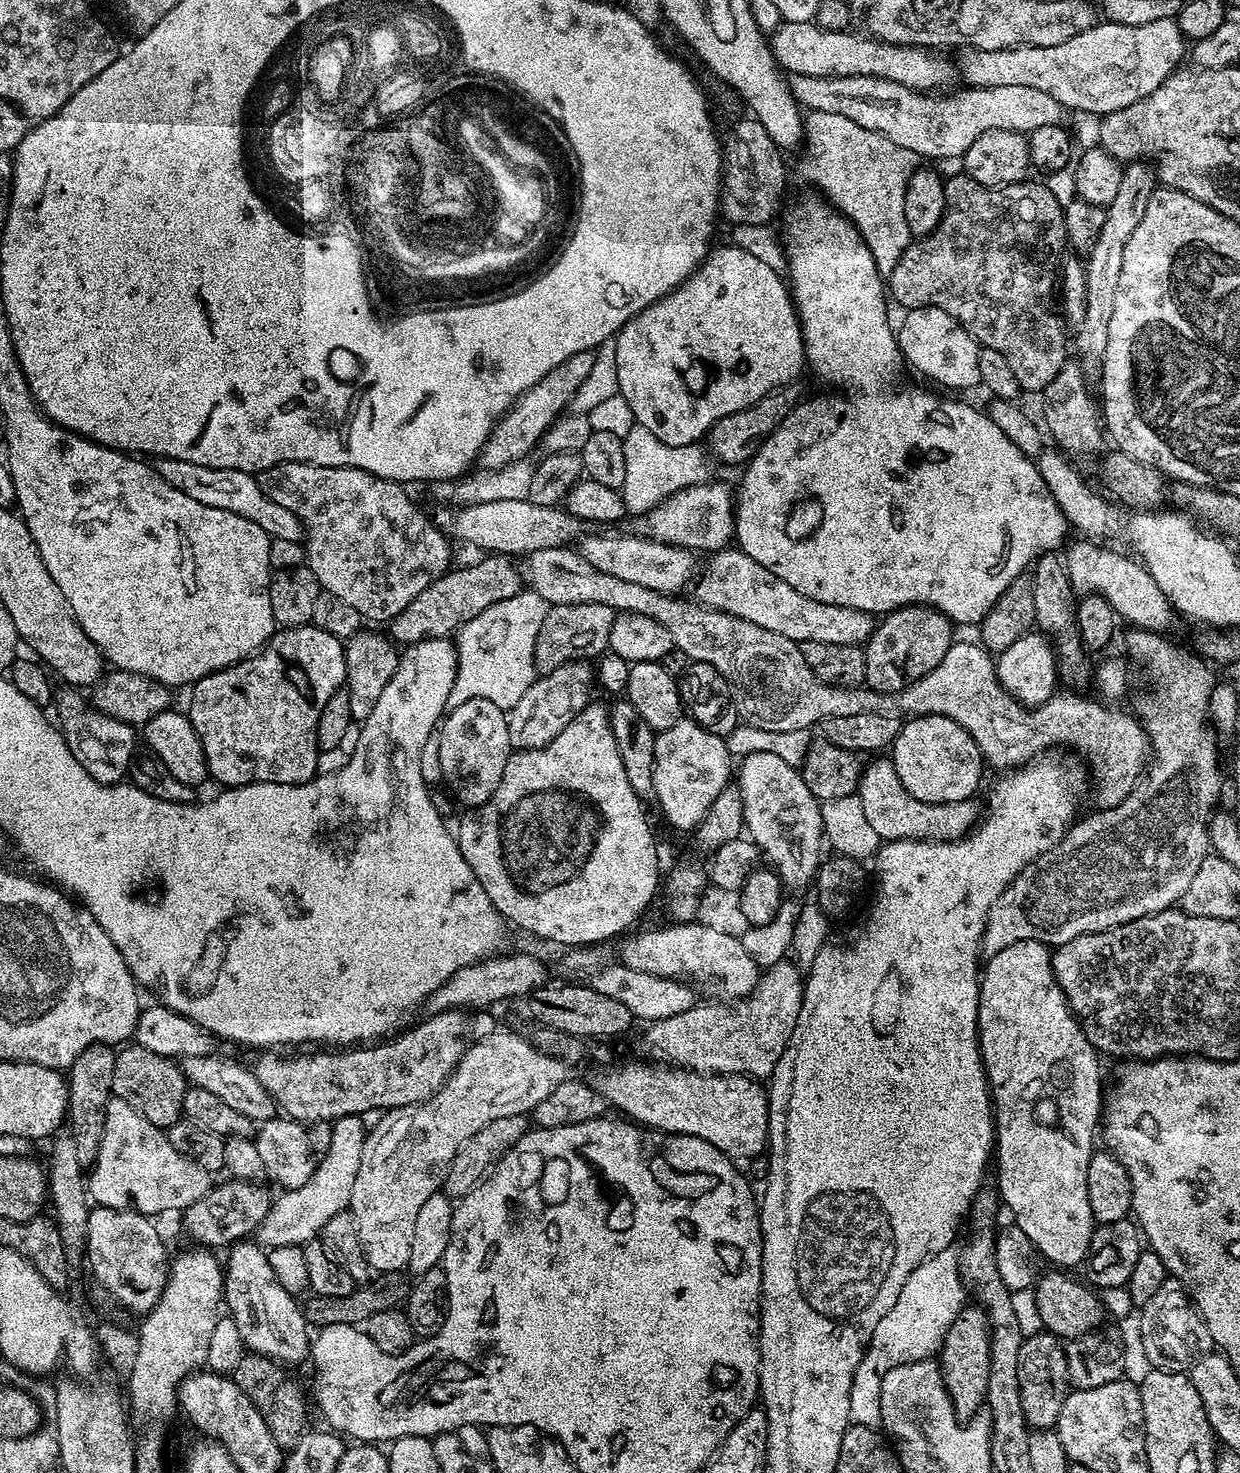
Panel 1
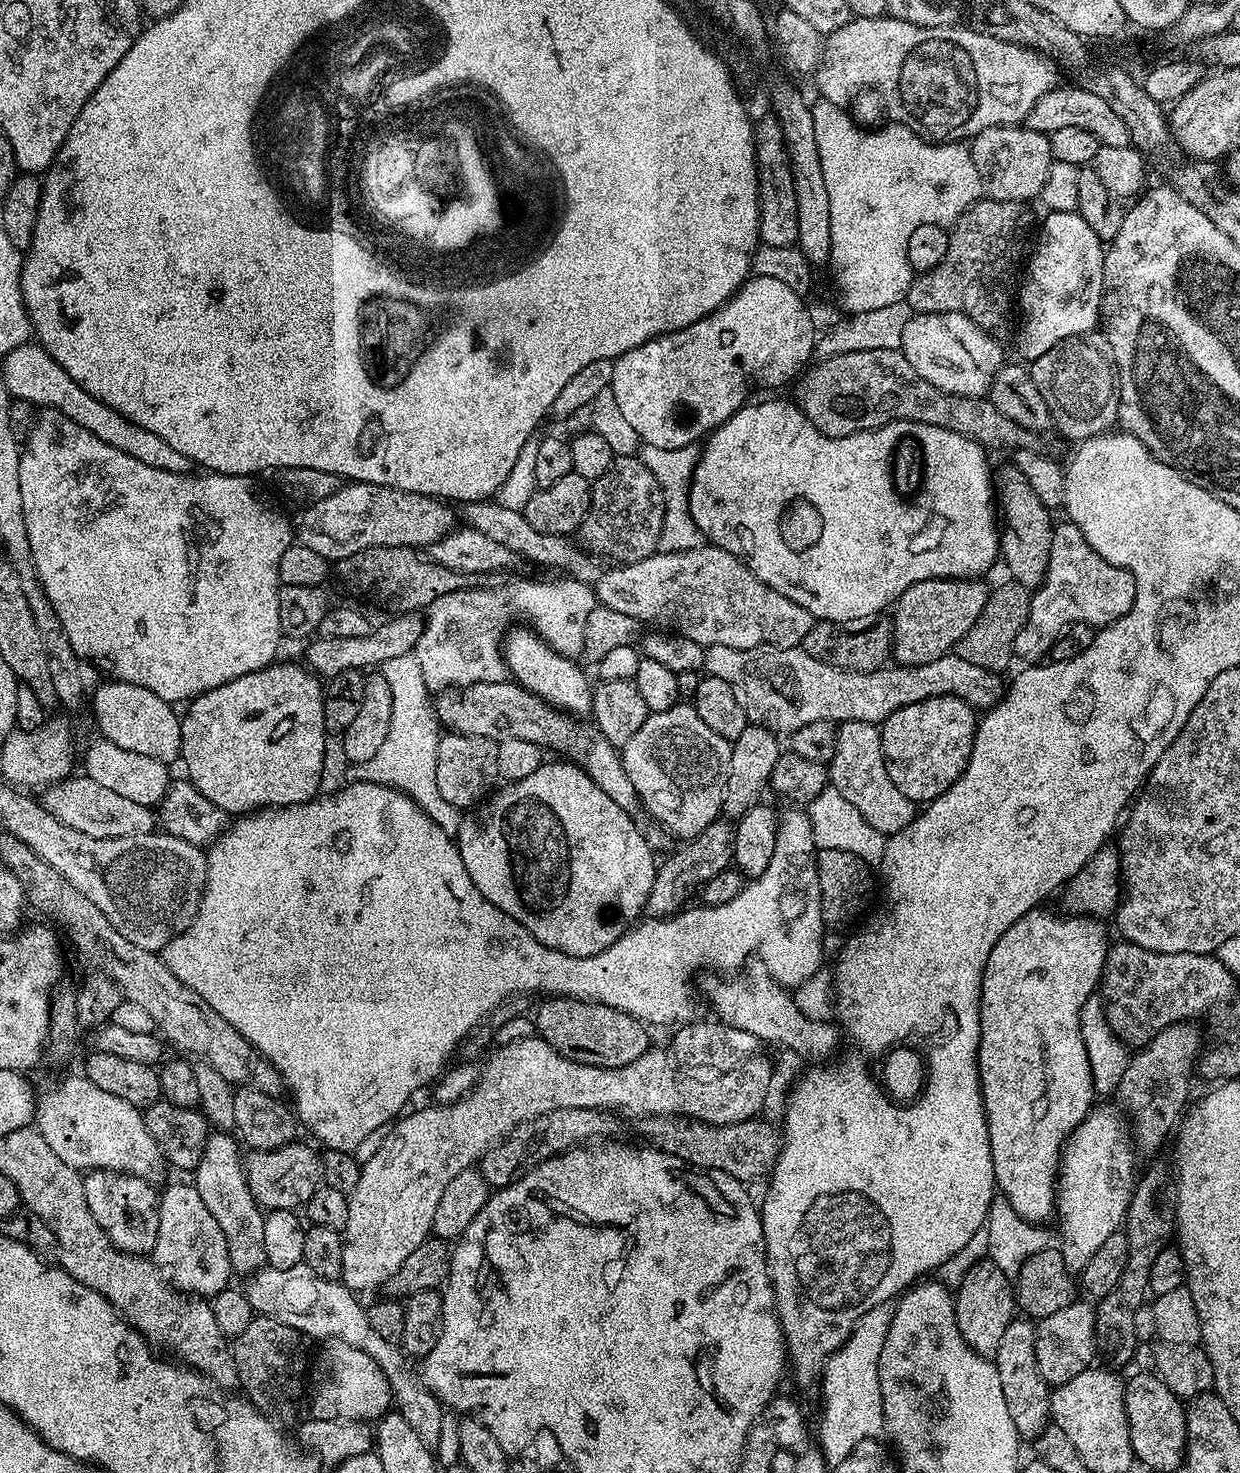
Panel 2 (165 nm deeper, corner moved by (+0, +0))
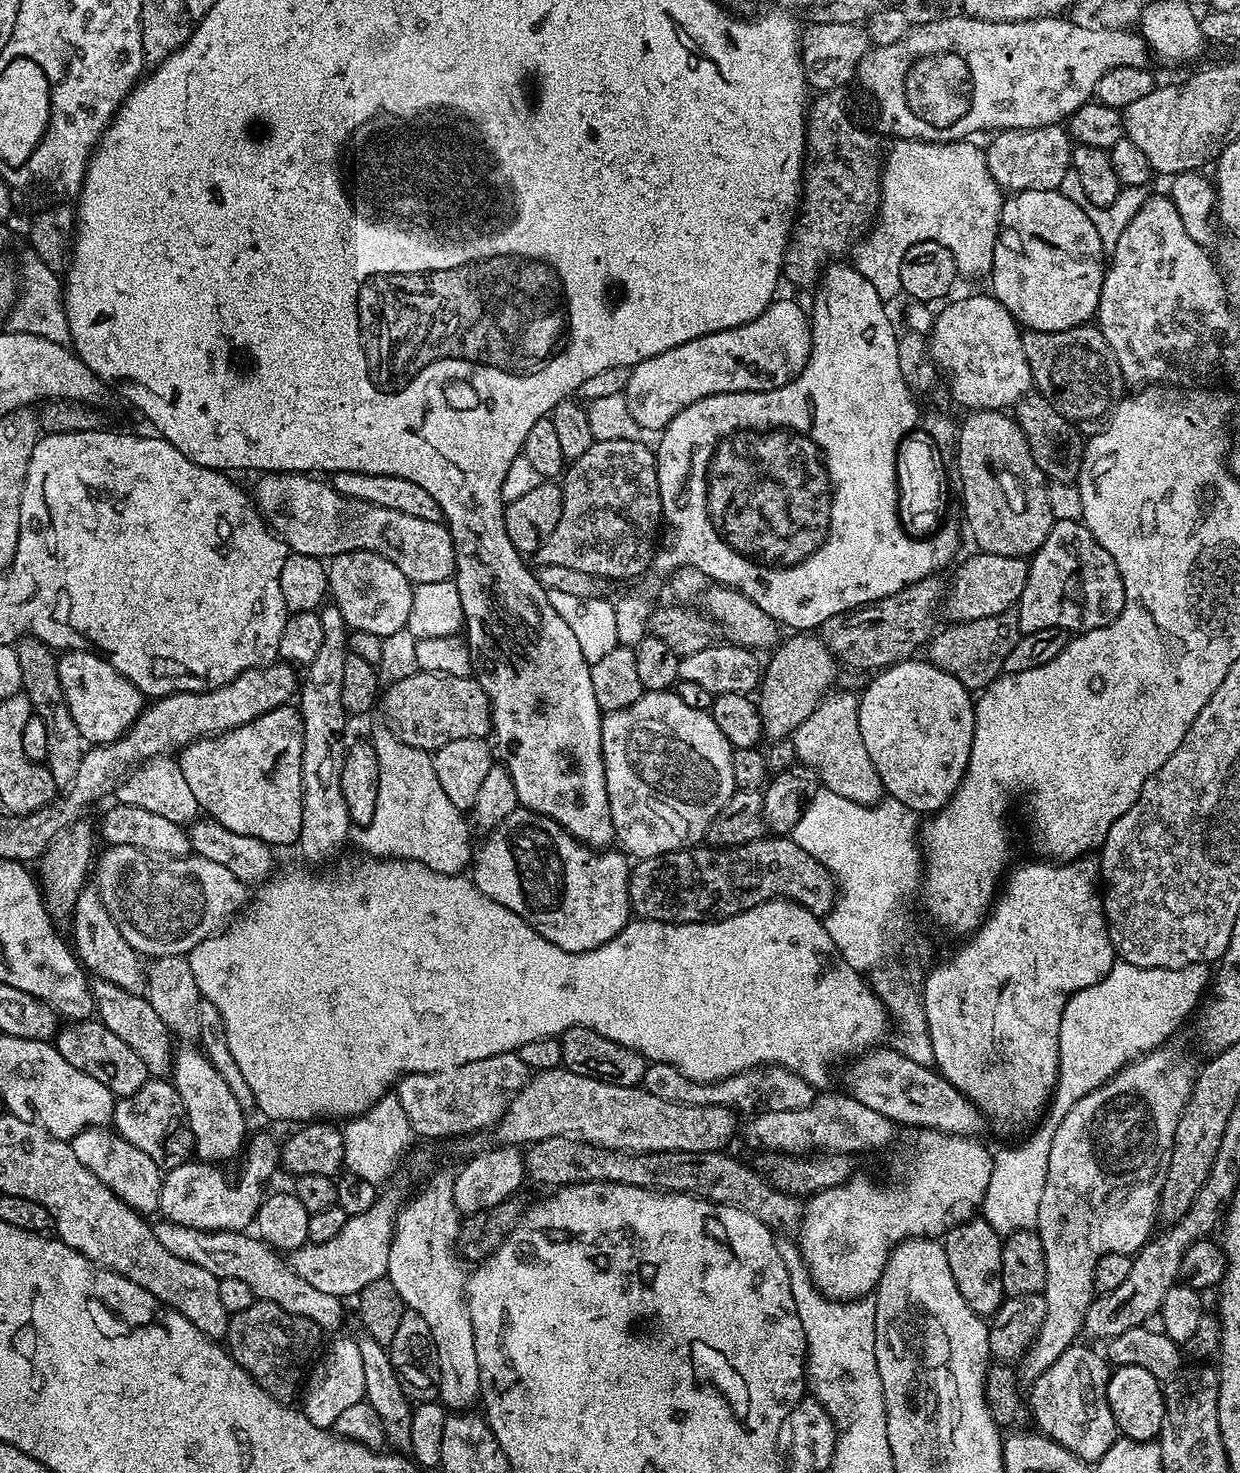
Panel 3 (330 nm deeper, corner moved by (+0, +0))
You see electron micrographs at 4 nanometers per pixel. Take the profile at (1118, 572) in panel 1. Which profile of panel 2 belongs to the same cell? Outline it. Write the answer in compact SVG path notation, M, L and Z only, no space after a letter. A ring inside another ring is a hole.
M1071 522L1057 523L1052 529L1050 562L1040 587L1032 592L1030 614L1014 638L1014 653L1024 662L1040 662L1051 653L1060 633L1074 624L1113 624L1134 606L1134 578L1125 568L1115 568L1082 538L1082 530Z

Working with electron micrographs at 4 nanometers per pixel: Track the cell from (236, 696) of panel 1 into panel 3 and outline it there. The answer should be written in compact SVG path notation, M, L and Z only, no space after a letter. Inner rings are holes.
M285 706L275 708L258 718L254 722L246 722L229 732L223 732L220 736L196 740L192 744L187 744L179 753L178 763L182 770L182 775L186 778L186 783L190 785L190 791L193 792L194 798L198 802L200 812L205 817L217 820L226 830L234 830L234 834L250 834L270 846L276 844L295 845L300 839L302 830L302 750L304 749L304 719L300 716L300 709L296 706Z

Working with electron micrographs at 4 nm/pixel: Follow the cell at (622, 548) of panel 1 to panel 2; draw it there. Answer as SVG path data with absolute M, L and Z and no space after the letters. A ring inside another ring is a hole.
M495 499L474 500L463 505L464 520L463 523L469 528L478 530L478 534L486 534L486 538L494 538L496 542L502 542L502 546L506 546L508 550L517 556L524 556L528 560L533 560L536 564L545 564L548 568L561 568L561 573L567 574L573 580L583 580L585 582L595 582L599 579L602 568L596 565L598 563L595 555L589 554L575 539L565 536L555 536L554 534L543 533L530 526L530 522L524 517L523 511L518 509L510 510L496 503Z

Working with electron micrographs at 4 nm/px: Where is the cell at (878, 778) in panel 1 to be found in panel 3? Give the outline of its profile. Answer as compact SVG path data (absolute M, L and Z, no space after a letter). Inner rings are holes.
M835 692L825 695L814 714L810 714L810 718L806 718L806 722L792 733L790 739L796 759L816 771L827 791L842 794L842 798L850 798L850 802L869 806L879 804L885 791L878 770L874 770L874 762L870 762L870 754L862 743L862 730L858 730L860 702L857 693Z

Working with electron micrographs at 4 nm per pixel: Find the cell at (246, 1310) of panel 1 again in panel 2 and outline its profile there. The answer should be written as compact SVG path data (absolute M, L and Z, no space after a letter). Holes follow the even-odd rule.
M213 1131L204 1141L204 1157L194 1170L194 1183L198 1194L202 1194L202 1202L206 1202L206 1207L210 1209L210 1214L218 1218L222 1234L226 1234L226 1250L233 1269L255 1270L265 1267L266 1264L262 1246L265 1213L248 1189L239 1147L241 1145L231 1131Z

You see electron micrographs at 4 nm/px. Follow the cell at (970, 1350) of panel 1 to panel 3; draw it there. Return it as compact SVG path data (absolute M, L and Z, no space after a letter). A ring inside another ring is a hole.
M983 1218L963 1220L945 1232L942 1243L946 1250L946 1262L950 1262L950 1274L975 1312L988 1318L1004 1303L1006 1293L1002 1286L1002 1237Z

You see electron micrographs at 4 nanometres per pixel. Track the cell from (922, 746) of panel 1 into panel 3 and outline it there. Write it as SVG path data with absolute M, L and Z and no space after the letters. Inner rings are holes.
M924 658L889 664L873 676L876 677L865 686L864 693L861 691L858 696L858 730L862 730L862 743L870 754L870 762L874 762L874 770L878 770L884 791L909 812L939 812L956 793L968 769L976 717L973 693L964 688L958 678L950 678L950 674L938 670Z

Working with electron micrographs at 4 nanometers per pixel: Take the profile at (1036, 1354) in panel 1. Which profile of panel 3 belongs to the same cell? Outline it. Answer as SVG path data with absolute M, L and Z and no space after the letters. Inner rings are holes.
M1200 1220L1200 1226L1196 1228L1196 1224L1180 1224L1180 1228L1175 1228L1172 1224L1155 1233L1154 1237L1160 1240L1160 1244L1164 1244L1164 1248L1156 1248L1151 1240L1143 1245L1133 1257L1130 1273L1122 1285L1108 1293L1099 1293L1092 1300L1084 1319L1084 1332L1094 1338L1109 1340L1125 1330L1141 1327L1146 1318L1159 1312L1167 1291L1179 1279L1182 1255L1193 1242L1201 1239L1196 1232L1202 1238L1212 1234L1208 1229L1208 1220Z

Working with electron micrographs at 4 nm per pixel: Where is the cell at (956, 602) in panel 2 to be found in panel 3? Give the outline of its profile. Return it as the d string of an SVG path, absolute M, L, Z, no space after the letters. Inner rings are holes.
M979 550L973 553L969 560L959 561L960 569L952 584L950 580L946 588L947 619L952 622L990 618L994 614L1011 612L1019 605L1022 590L1026 590L1029 561L1025 557L1003 556Z

